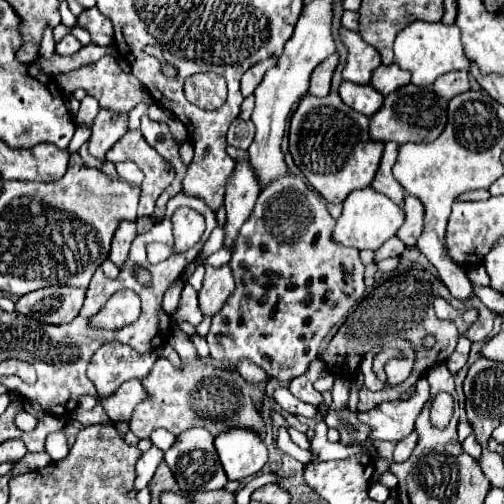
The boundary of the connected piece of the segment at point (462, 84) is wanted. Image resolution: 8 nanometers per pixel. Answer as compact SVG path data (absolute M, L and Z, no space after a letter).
M467 71L445 73L433 83L433 89L437 91L437 95L441 95L443 99L449 101L455 95L461 95L461 93L469 91L469 75L467 75Z

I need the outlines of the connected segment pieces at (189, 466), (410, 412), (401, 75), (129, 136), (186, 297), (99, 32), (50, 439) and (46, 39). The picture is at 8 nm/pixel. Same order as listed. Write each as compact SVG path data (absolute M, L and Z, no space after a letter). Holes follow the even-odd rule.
M193 427L181 433L173 443L173 447L165 453L165 463L173 471L181 491L187 495L195 495L199 491L223 489L227 483L225 471L221 471L221 461L217 459L217 451L213 447L213 435L205 427Z
M421 377L413 397L383 402L375 409L359 413L359 421L373 429L371 439L399 441L413 431L415 419L421 413L421 407L427 399L429 399L429 383L425 377Z
M395 63L393 65L379 65L373 71L373 79L371 85L381 93L381 95L389 95L391 91L397 91L397 87L405 87L411 81L411 73L401 71Z
M127 131L113 149L107 153L107 161L133 161L143 171L145 179L141 185L141 201L139 201L139 217L149 217L155 209L157 197L169 187L173 181L173 167L145 141L141 131Z
M185 282L179 307L177 307L175 315L172 316L172 326L180 324L181 321L189 321L191 325L197 327L202 320L203 314L198 304L198 292L188 282Z
M97 7L83 9L83 13L77 17L75 27L87 29L93 37L93 43L97 45L111 45L113 43L113 25L109 23L107 17L99 13Z
M59 431L59 433L53 433L48 435L46 439L45 449L50 454L53 462L58 462L69 453L69 447L67 447L67 441L65 441L65 433ZM61 453L61 455L59 455Z
M47 29L43 35L43 41L41 41L41 47L39 47L39 55L45 59L51 59L53 53L55 53L55 41L51 35L51 29Z

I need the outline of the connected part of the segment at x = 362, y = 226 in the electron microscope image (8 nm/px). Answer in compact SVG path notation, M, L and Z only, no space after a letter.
M373 187L359 189L349 193L349 197L345 199L343 213L337 219L337 225L333 231L333 239L347 247L377 251L387 239L391 239L397 233L403 221L405 221L405 211L397 203L393 203L389 197L373 191Z

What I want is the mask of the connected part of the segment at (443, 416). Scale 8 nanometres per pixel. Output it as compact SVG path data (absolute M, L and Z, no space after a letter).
M444 392L444 402L439 402L438 410L430 414L432 424L439 429L445 428L453 415L453 406L453 398Z

